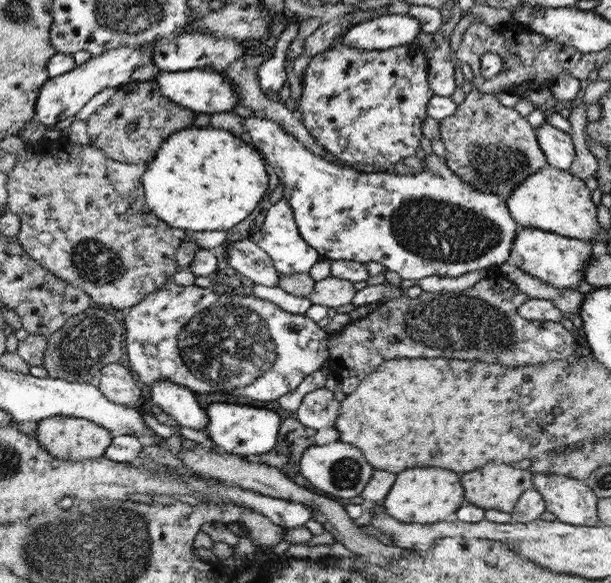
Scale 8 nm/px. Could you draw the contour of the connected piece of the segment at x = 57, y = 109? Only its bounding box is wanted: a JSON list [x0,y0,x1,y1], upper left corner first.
[34,43,154,126]

